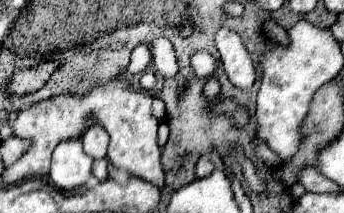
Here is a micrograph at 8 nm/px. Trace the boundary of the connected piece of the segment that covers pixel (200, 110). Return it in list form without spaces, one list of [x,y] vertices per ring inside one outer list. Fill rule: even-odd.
[[[182,65],[176,77],[164,81],[164,91],[156,91],[158,93],[156,97],[166,101],[166,119],[172,119],[172,123],[168,123],[170,137],[168,137],[168,143],[162,151],[162,165],[164,165],[164,171],[166,171],[166,185],[170,189],[178,189],[178,187],[188,185],[196,179],[194,167],[196,167],[196,161],[200,159],[200,155],[210,153],[214,149],[224,153],[224,149],[228,149],[230,143],[240,145],[244,149],[244,155],[248,159],[254,159],[254,163],[258,161],[258,157],[254,157],[254,125],[250,123],[246,129],[236,129],[224,117],[210,119],[208,111],[206,111],[206,99],[204,99],[204,93],[202,93],[202,85],[204,85],[204,81],[200,81],[196,77],[190,77],[190,69],[186,69],[186,65]],[[184,83],[190,83],[190,89],[184,87]]]

